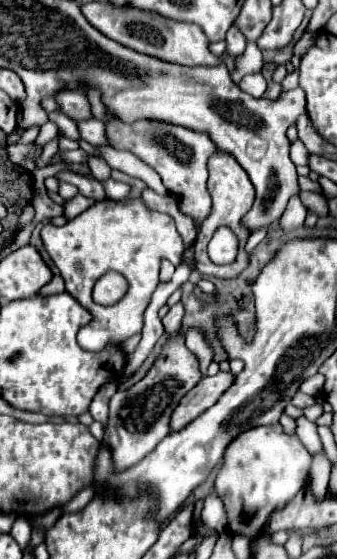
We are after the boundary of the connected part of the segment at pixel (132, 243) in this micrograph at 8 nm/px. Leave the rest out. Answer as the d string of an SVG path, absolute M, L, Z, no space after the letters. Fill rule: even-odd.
M101 200L77 218L83 220L69 220L61 228L50 222L45 224L41 230L41 240L45 240L45 250L59 268L66 291L93 316L91 322L77 334L79 346L89 352L103 352L109 344L121 344L141 332L145 306L148 306L159 284L161 262L169 260L173 266L179 266L185 248L179 232L175 230L173 218L169 214L147 210L141 200L133 200L129 204ZM108 271L122 274L129 287L117 304L99 306L93 302L91 290L96 280Z

